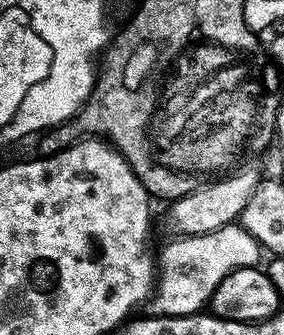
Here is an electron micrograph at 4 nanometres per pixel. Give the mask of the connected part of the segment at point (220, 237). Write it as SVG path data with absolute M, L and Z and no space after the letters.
M236 223L222 227L213 233L203 233L193 237L176 235L173 238L173 241L158 253L158 276L150 298L151 312L157 317L189 317L191 313L201 312L211 302L215 289L226 275L230 275L238 268L250 268L261 264L262 247Z

